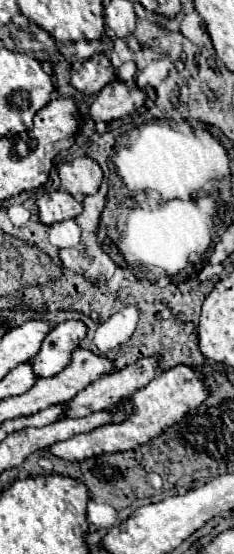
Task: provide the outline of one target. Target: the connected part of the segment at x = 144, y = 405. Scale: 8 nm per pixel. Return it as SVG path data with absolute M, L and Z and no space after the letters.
M177 365L169 371L159 373L147 387L135 391L135 395L121 399L119 403L131 403L131 413L121 423L109 423L103 427L97 427L91 433L75 435L67 441L59 441L47 449L47 453L61 457L65 461L83 461L89 457L97 457L101 453L117 453L117 451L129 451L137 445L149 443L153 437L175 425L185 417L187 411L199 407L209 393L209 387L203 383L203 375L187 365Z

